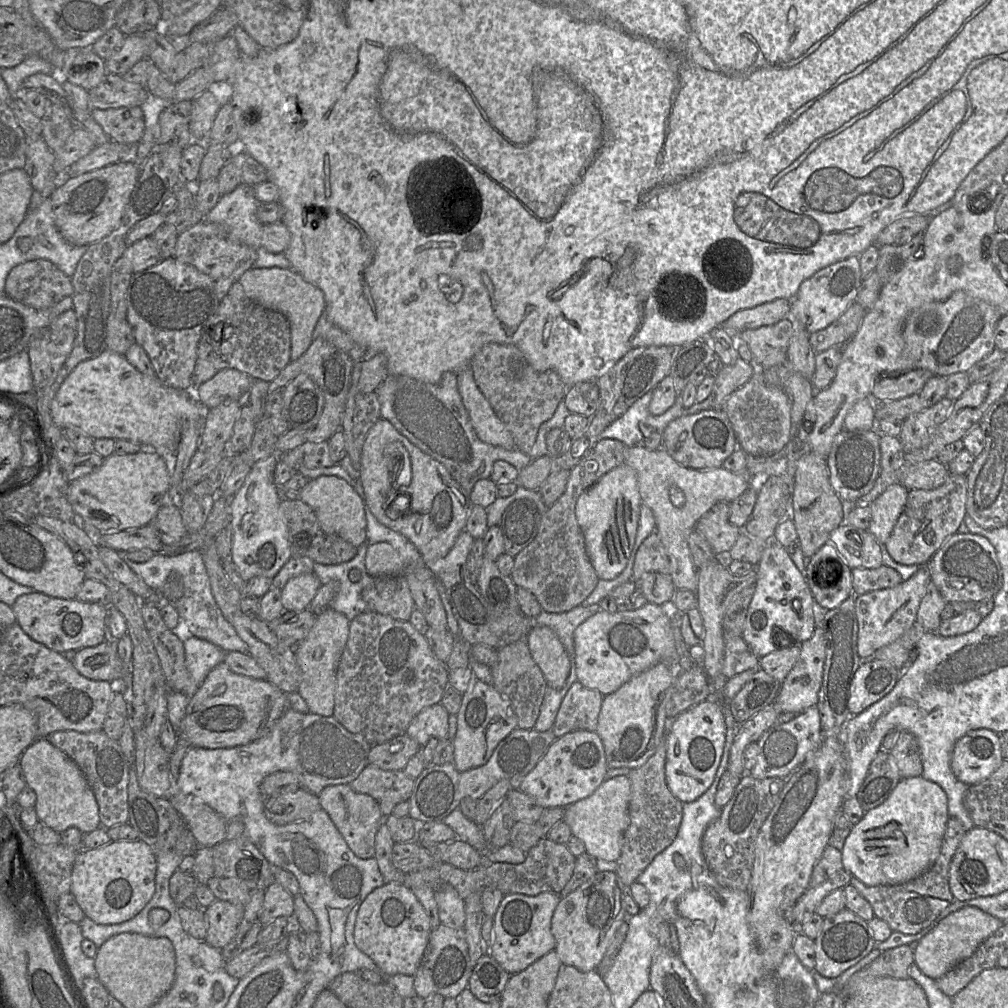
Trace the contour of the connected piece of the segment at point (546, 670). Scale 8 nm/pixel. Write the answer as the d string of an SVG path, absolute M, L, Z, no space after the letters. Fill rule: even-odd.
M534 624L527 635L527 645L535 663L541 669L547 686L560 689L570 671L570 660L552 629Z

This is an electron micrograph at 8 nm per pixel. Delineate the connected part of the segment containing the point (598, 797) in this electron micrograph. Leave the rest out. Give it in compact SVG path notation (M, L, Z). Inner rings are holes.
M619 775L604 780L590 796L565 807L563 821L570 827L572 835L584 843L586 853L596 859L617 861L621 854L624 832L629 826L630 794L628 776Z

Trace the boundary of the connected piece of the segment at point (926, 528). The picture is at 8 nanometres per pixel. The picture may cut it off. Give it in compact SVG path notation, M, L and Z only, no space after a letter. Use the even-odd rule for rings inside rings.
M950 474L940 487L908 491L907 502L885 545L892 559L902 565L926 565L958 528L966 515L966 475Z

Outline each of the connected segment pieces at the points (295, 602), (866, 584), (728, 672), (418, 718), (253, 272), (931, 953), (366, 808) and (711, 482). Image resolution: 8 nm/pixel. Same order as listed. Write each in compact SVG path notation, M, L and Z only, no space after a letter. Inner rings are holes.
M314 572L301 574L289 579L281 589L283 608L294 612L301 612L309 608L312 599L321 585Z
M884 564L875 569L852 569L853 594L856 596L880 589L892 588L902 581L900 574L895 569Z
M726 636L722 671L727 679L749 669L760 669L757 657L739 636Z
M441 703L421 710L409 724L406 734L423 747L431 739L448 737L449 713Z
M250 268L238 280L248 298L254 302L281 312L288 320L291 330L291 361L300 358L313 341L315 326L325 311L326 303L321 289L306 281L292 268Z
M965 907L950 913L918 941L914 964L928 977L937 980L974 954L978 947L1002 925L1002 921L977 907Z
M349 784L325 787L319 794L319 800L353 853L361 859L373 858L376 834L383 818L376 800L368 794L355 792Z
M642 444L626 447L624 463L637 474L642 503L652 511L656 533L665 547L670 561L670 577L677 590L695 592L698 587L698 569L690 553L688 538L698 520L718 502L731 503L751 488L749 471L735 475L723 466L714 469L690 469L676 462L662 447L648 450Z

